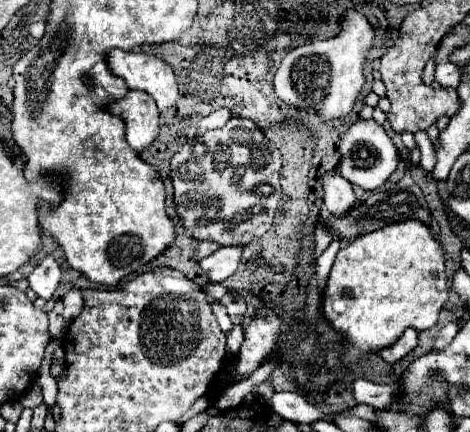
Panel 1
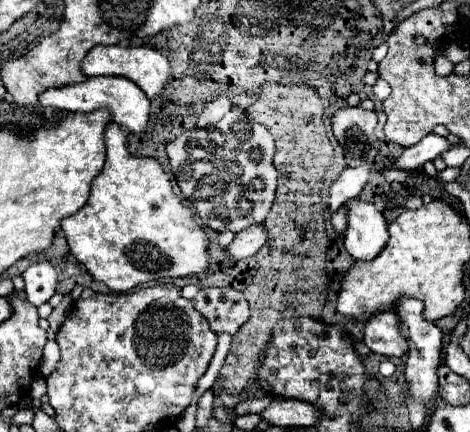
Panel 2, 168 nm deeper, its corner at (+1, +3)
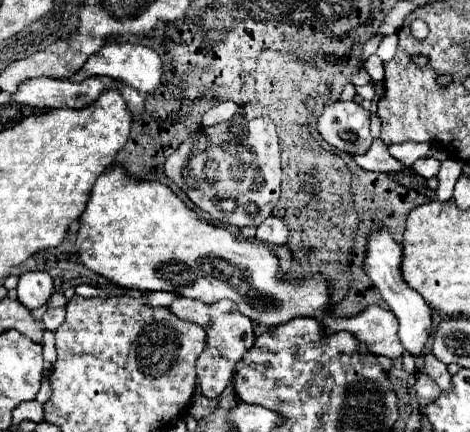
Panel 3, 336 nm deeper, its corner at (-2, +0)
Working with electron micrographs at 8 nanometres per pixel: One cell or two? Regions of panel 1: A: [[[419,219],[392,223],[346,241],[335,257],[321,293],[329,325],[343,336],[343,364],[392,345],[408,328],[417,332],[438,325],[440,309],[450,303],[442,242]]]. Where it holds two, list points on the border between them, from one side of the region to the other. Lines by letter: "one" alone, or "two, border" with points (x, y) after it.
A: one

